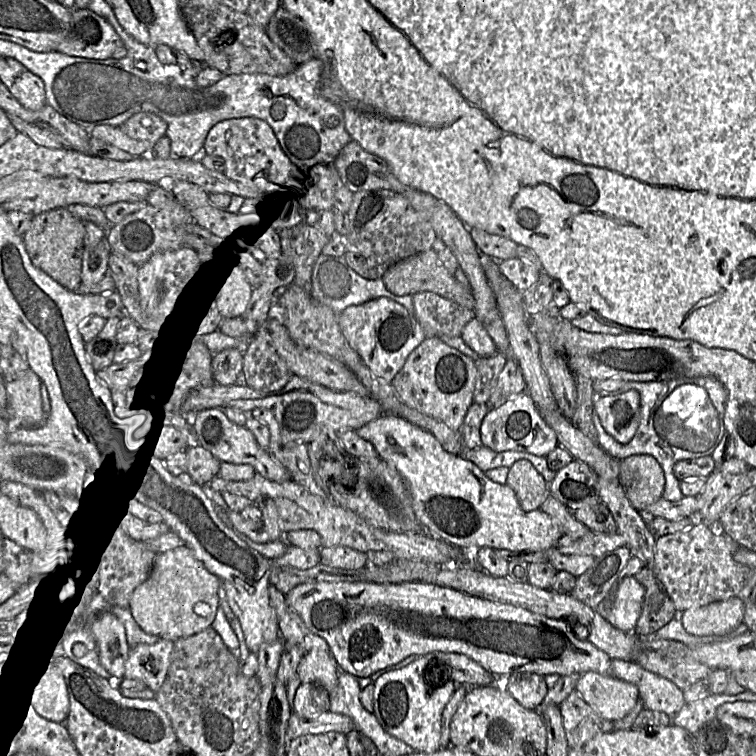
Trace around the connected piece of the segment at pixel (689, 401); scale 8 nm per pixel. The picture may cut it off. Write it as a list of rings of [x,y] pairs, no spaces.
[[[701,375],[672,381],[626,381],[622,387],[606,395],[618,395],[632,389],[639,392],[641,403],[640,422],[634,437],[626,444],[618,442],[606,431],[594,410],[592,418],[599,446],[618,460],[632,455],[653,456],[659,462],[665,476],[665,487],[661,498],[667,501],[679,501],[683,494],[673,467],[681,460],[712,456],[726,432],[724,412],[727,389],[717,379]]]

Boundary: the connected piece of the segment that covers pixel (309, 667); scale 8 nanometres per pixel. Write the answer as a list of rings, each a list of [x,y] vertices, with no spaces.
[[[313,649],[303,657],[297,671],[302,683],[314,683],[332,691],[339,683],[340,669],[331,653]]]

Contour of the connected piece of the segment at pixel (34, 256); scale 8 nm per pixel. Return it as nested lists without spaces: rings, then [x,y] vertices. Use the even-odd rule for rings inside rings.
[[[60,207],[34,215],[22,240],[32,264],[72,292],[81,284],[84,236],[85,222],[67,207]]]

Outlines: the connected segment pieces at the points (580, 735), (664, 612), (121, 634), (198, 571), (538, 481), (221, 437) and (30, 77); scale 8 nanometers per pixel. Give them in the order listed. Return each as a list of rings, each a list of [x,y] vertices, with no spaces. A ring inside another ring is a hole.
[[[574,690],[559,704],[569,749],[583,748],[589,740],[602,733],[631,729],[643,707],[642,702],[638,702],[623,719],[613,722],[602,717]]]
[[[644,567],[634,577],[645,588],[645,601],[634,629],[635,635],[650,637],[680,612],[676,611],[651,569]]]
[[[110,610],[103,612],[91,625],[101,665],[111,676],[122,678],[130,648],[123,623]]]
[[[183,545],[157,554],[150,575],[134,590],[129,608],[135,621],[144,632],[175,642],[212,625],[219,608],[219,584],[220,579],[204,567],[191,549]]]
[[[527,459],[517,460],[509,468],[507,485],[515,492],[525,512],[540,509],[550,496],[549,483]]]
[[[215,407],[196,412],[192,417],[192,430],[197,445],[208,450],[220,462],[233,464],[249,464],[255,471],[274,482],[292,479],[290,472],[277,462],[268,452],[261,448],[252,432],[247,428],[231,422],[222,408]]]
[[[30,71],[19,75],[8,89],[26,109],[36,111],[46,104],[44,82]]]

